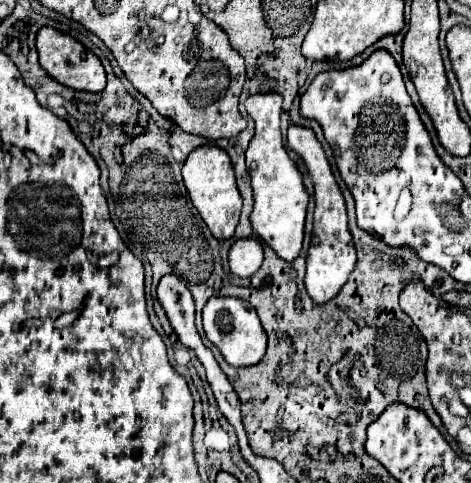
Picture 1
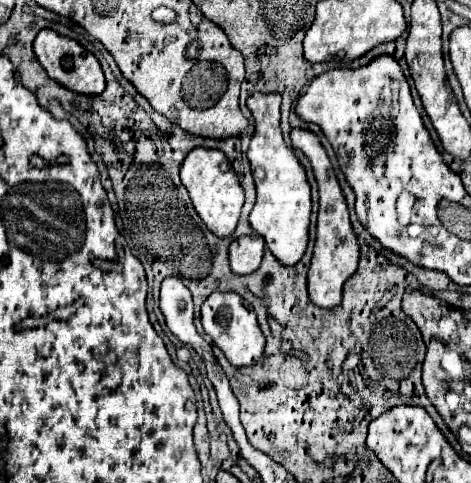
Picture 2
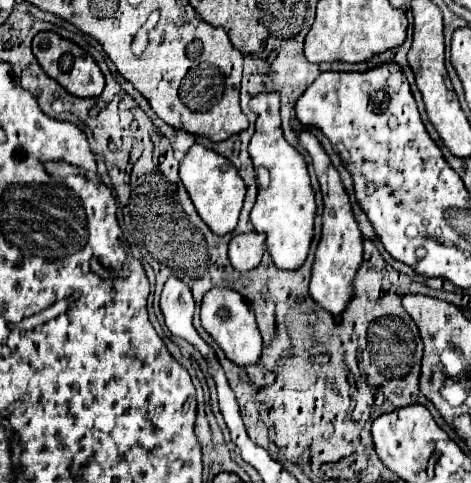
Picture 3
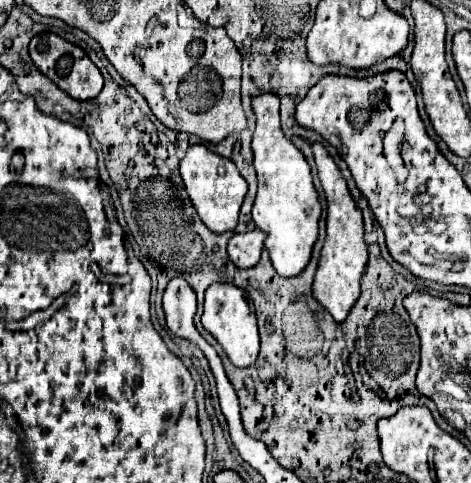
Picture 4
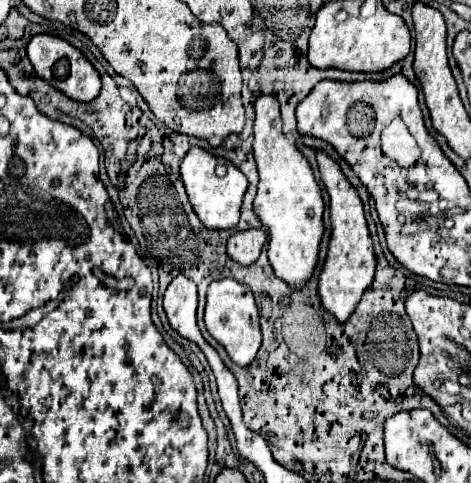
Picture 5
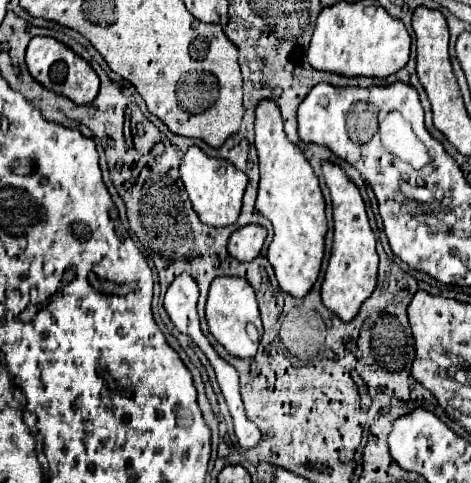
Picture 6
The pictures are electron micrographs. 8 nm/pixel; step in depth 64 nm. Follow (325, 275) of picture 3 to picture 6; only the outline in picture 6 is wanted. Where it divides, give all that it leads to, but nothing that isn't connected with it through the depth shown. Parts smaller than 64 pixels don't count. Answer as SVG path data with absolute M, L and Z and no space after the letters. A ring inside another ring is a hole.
M330 160L322 162L322 174L326 186L332 196L332 218L334 218L334 242L332 254L326 268L326 276L322 282L322 302L324 306L334 312L340 320L348 322L360 310L360 304L372 294L376 288L376 274L378 274L378 252L376 252L376 238L368 224L364 200L352 180L334 166Z

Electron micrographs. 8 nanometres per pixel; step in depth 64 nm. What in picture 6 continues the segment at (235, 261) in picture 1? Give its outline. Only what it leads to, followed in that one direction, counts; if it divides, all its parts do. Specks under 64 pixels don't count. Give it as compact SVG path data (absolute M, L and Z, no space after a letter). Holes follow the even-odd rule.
M250 224L244 226L240 230L236 230L230 240L228 240L228 252L232 258L236 258L238 262L252 262L266 240L266 228Z

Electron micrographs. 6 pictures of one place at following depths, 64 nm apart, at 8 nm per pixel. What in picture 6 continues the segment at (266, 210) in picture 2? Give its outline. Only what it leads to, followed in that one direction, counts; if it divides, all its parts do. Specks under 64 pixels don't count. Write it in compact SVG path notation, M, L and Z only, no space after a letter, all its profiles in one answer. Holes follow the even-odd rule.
M260 100L256 108L256 150L260 162L260 186L256 198L256 210L268 218L274 226L274 238L268 248L268 260L274 266L276 280L280 288L292 296L304 296L318 278L322 256L324 256L324 236L326 236L326 216L324 216L324 196L318 186L318 176L312 166L284 134L280 108L274 100Z

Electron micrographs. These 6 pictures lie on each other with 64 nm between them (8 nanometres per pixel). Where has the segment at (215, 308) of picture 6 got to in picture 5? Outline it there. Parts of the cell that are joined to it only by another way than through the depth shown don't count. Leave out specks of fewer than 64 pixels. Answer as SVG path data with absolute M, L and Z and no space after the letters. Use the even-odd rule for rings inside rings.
M232 278L216 280L208 286L206 314L204 314L206 328L208 328L210 336L218 344L224 346L224 350L228 352L232 362L238 366L248 366L256 358L256 352L258 352L260 342L262 342L258 318L260 316L256 310L256 302L254 302L254 296L252 296L248 286L244 286Z

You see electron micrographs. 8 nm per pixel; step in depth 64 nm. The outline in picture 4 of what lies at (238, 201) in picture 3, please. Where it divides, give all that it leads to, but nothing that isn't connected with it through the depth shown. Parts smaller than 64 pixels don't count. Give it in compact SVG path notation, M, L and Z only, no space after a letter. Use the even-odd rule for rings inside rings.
M194 144L188 148L186 156L180 162L180 176L184 180L186 192L194 204L200 220L216 234L232 232L238 224L240 206L242 206L242 200L244 200L246 190L248 190L248 184L240 176L234 162L210 152L202 144Z

